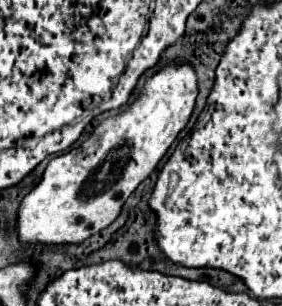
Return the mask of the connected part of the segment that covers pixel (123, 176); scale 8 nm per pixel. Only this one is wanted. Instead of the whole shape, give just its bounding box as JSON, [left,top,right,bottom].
[18,64,198,244]

